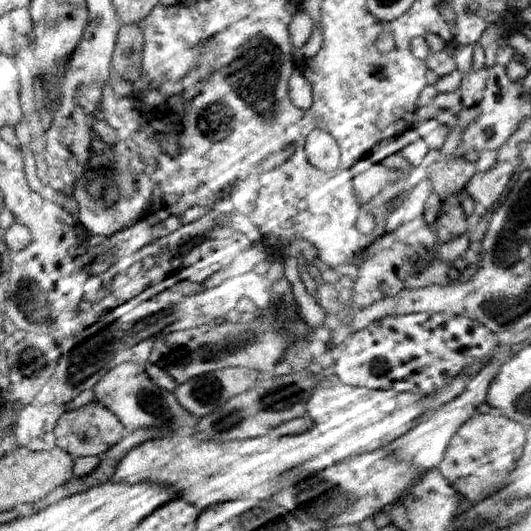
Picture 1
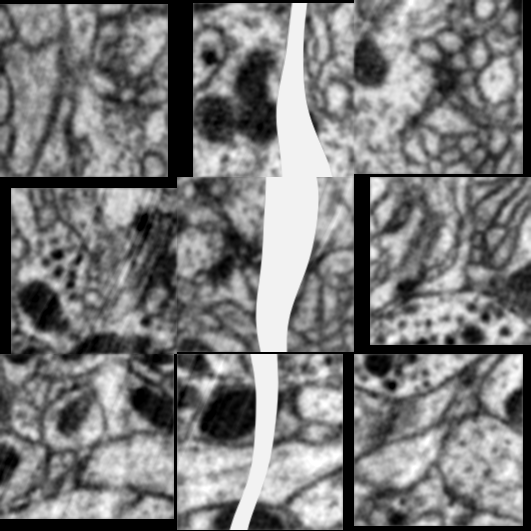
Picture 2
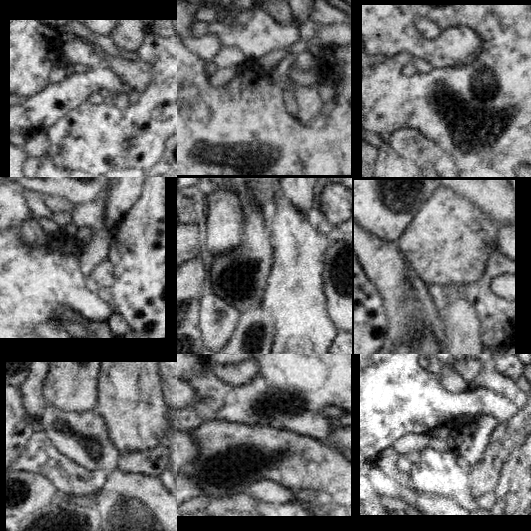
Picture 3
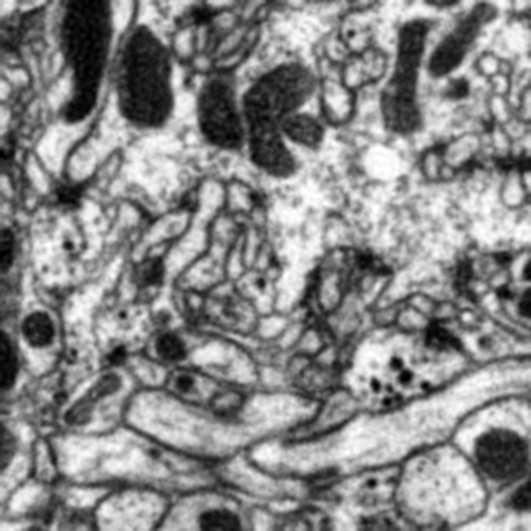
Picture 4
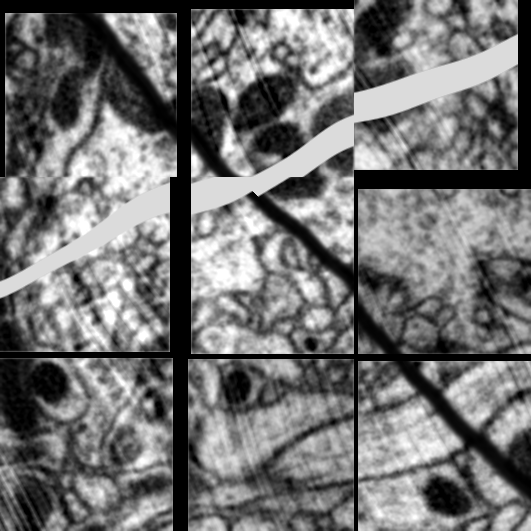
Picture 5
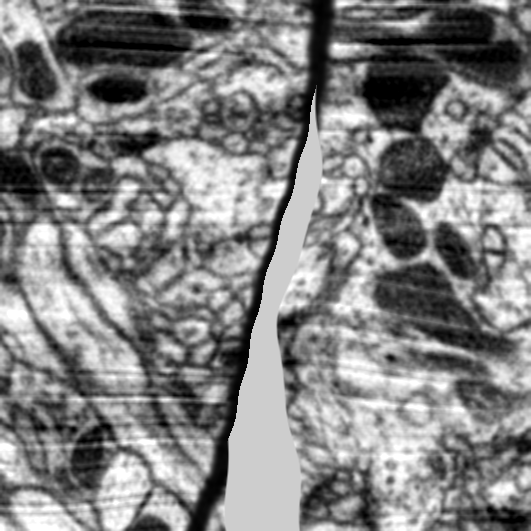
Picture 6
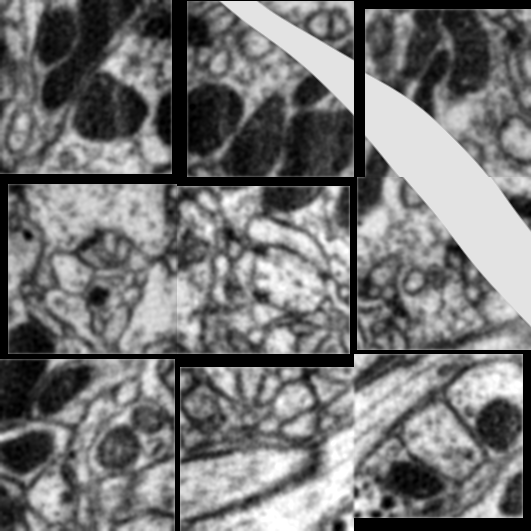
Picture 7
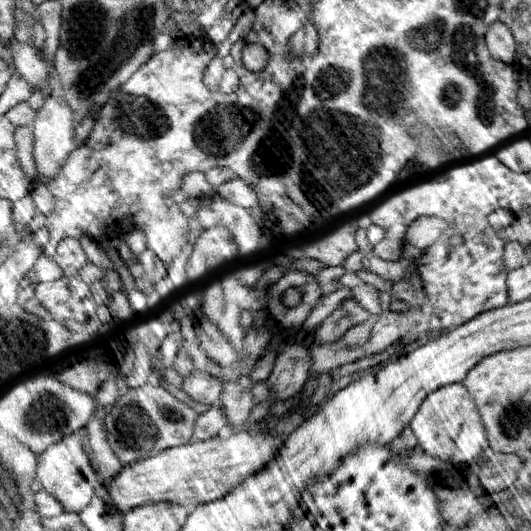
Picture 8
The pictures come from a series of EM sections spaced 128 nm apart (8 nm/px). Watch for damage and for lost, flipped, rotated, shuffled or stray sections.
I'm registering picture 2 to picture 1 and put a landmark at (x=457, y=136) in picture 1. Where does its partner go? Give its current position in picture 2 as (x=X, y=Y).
(x=467, y=131)

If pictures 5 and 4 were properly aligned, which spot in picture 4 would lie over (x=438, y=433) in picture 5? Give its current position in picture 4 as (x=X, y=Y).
(x=380, y=448)

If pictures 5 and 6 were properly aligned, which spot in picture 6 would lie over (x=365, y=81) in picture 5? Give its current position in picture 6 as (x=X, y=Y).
(x=469, y=367)

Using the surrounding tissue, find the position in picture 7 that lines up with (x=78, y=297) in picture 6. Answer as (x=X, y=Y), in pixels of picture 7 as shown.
(x=252, y=465)

